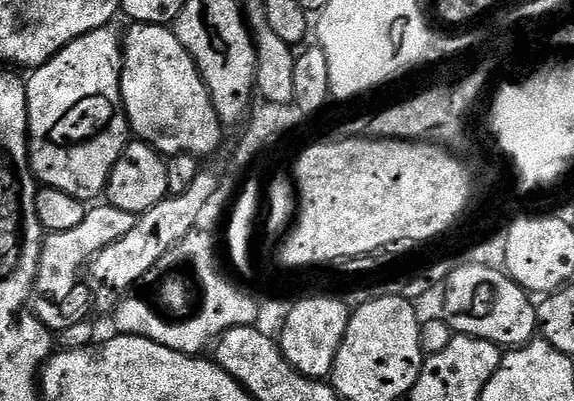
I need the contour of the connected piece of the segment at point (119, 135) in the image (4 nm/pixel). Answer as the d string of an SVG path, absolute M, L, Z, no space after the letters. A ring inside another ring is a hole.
M113 24L88 31L68 43L56 56L37 66L26 81L26 110L30 116L30 167L39 182L90 203L106 192L108 175L132 137L130 120L122 107L124 41Z

